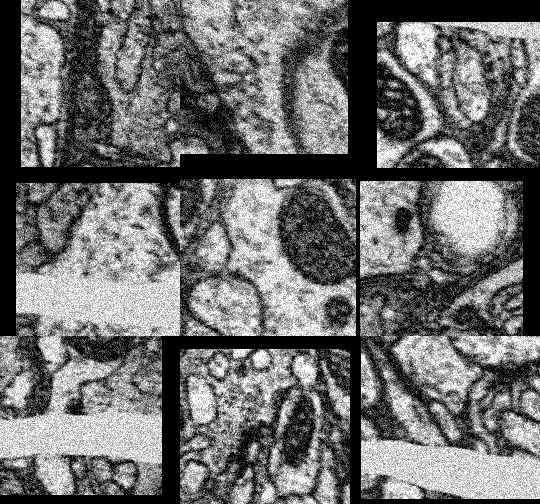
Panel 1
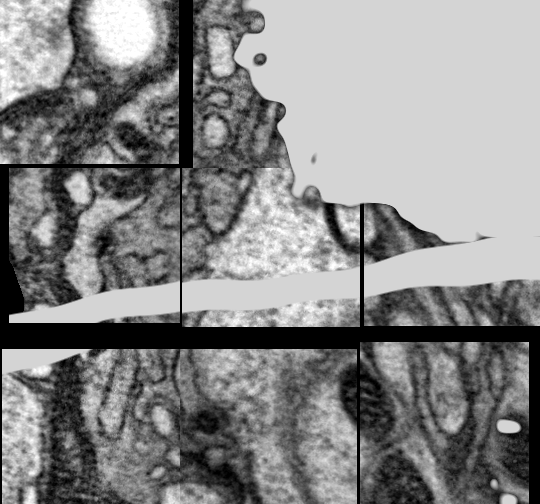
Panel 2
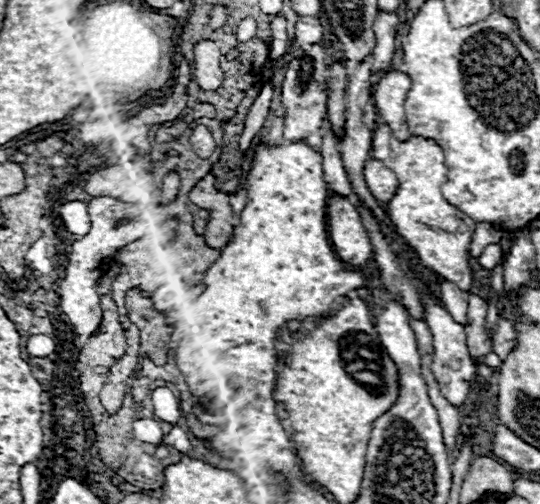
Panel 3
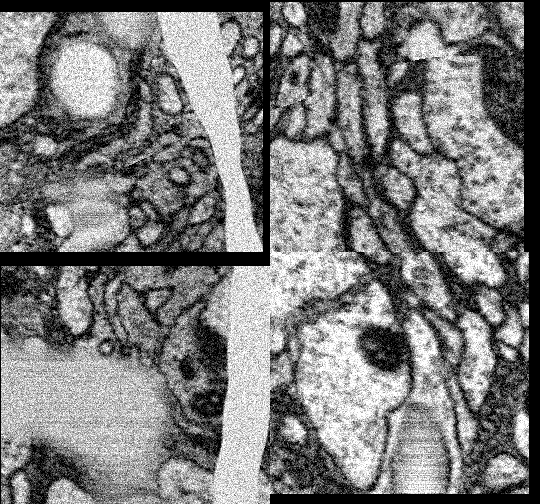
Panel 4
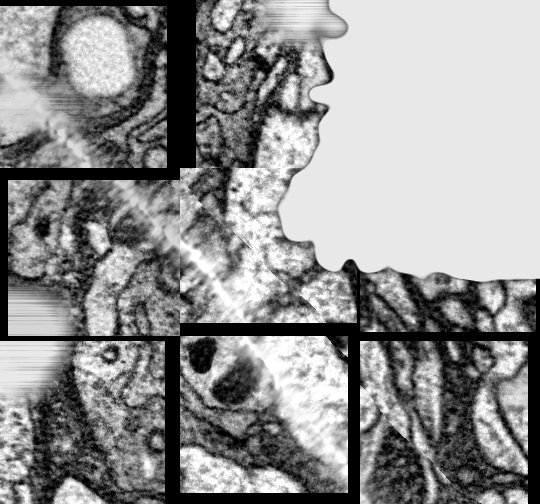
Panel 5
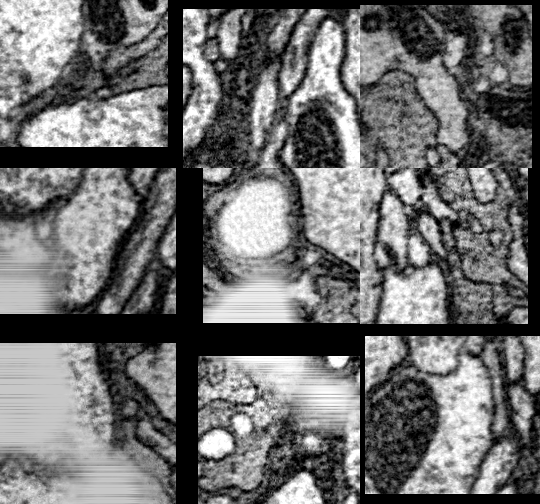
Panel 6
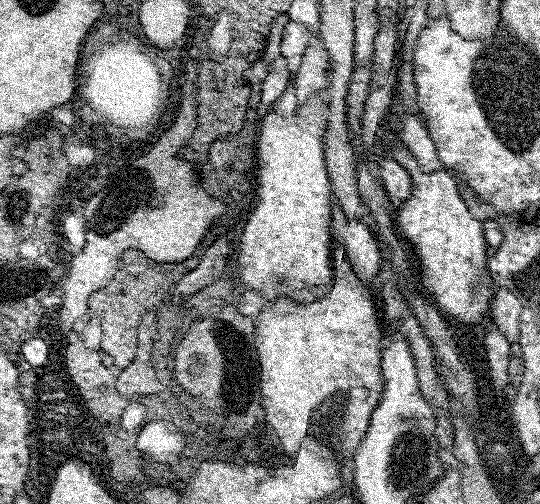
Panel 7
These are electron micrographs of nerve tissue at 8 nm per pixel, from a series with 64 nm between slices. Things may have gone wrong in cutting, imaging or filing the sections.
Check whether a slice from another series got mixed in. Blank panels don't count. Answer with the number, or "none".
none

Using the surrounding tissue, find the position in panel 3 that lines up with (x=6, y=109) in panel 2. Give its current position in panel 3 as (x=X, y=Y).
(x=13, y=137)

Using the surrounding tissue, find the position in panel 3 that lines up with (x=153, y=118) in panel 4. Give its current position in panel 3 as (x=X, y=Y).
(x=190, y=92)

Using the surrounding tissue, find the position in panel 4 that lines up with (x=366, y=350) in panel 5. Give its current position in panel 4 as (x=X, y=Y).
(x=413, y=343)

